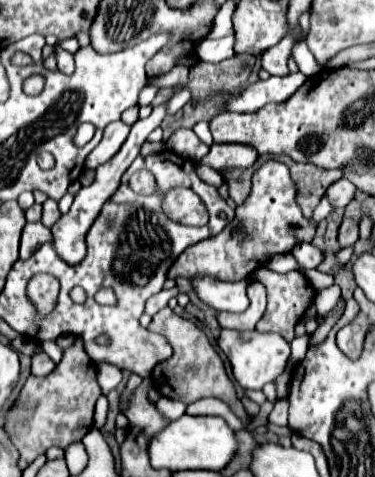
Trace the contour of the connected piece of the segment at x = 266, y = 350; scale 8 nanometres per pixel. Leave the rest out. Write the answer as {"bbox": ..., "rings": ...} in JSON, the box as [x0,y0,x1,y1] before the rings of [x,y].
{"bbox":[217,328,291,390],"rings":[[[221,328],[217,344],[225,352],[225,356],[229,358],[235,380],[245,390],[261,390],[267,382],[273,382],[285,370],[287,358],[291,354],[291,346],[285,338],[281,338],[279,334],[257,332],[257,330],[239,332],[239,330]]]}

